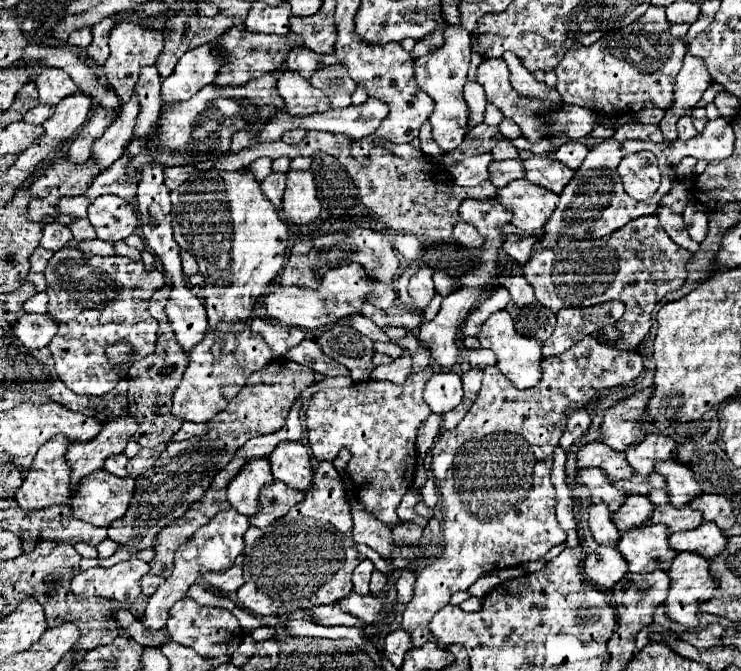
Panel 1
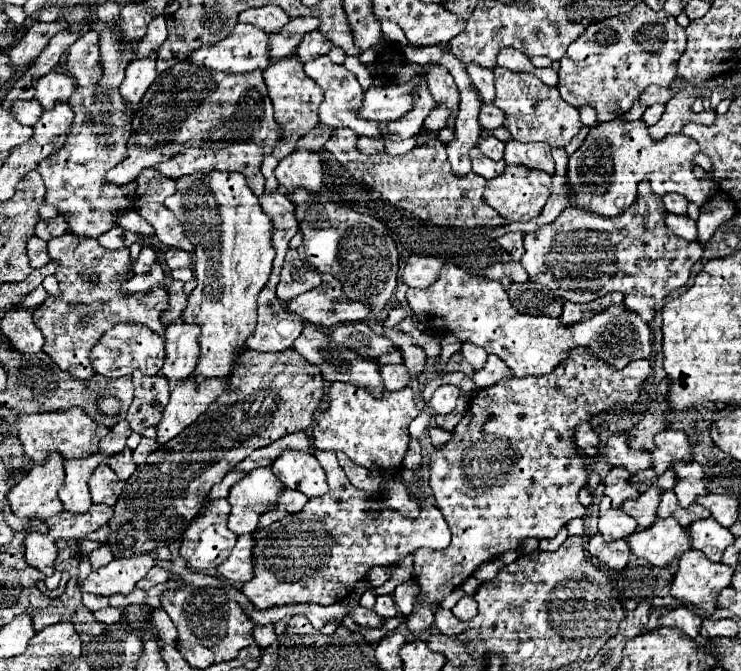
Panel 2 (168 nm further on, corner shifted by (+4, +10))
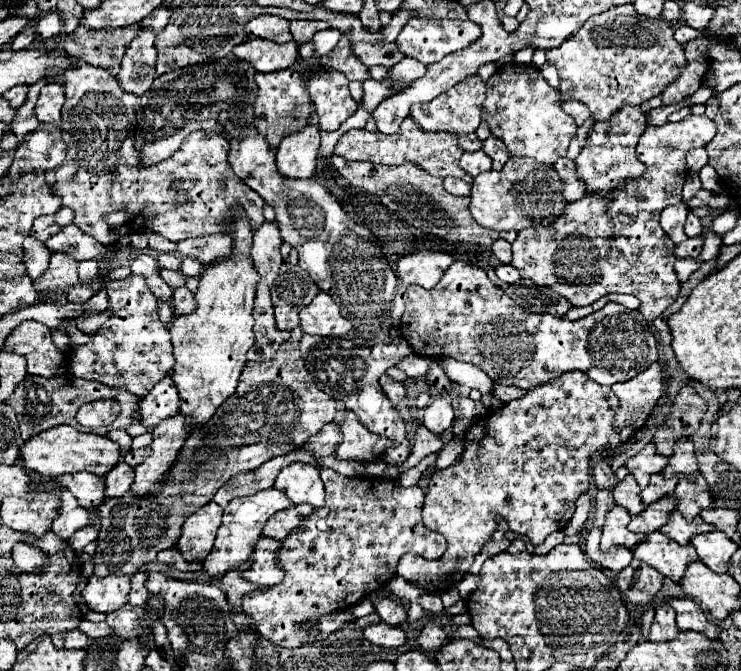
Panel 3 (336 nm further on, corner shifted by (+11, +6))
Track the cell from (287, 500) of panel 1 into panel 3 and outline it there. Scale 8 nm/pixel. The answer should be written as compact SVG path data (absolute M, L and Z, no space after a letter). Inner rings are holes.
M297 504L295 508L289 508L285 512L277 512L265 524L263 536L275 538L275 540L285 540L293 530L297 530L299 522L305 520L311 512L313 512L313 506L309 506L309 504Z

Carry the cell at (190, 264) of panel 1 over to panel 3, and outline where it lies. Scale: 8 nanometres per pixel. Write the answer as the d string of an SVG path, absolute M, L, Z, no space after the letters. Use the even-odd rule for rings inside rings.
M167 252L167 254L159 254L159 256L157 256L157 266L159 266L159 268L169 268L169 270L179 270L181 260L179 260L177 254Z

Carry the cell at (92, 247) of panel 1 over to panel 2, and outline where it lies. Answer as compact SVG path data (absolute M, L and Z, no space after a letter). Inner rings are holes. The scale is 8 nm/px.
M110 228L98 238L98 244L104 248L128 248L138 236L132 232L126 232L124 228Z

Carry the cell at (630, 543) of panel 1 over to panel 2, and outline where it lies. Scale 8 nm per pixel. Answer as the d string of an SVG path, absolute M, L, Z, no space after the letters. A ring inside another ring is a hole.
M658 518L650 528L626 538L632 554L654 566L674 568L678 556L690 550L686 530L674 518Z

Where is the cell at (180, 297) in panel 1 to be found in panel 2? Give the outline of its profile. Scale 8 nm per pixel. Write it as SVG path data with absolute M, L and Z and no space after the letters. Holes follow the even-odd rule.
M178 318L166 328L166 360L162 366L162 376L166 376L170 382L184 380L194 372L200 356L198 336L200 328L184 318Z

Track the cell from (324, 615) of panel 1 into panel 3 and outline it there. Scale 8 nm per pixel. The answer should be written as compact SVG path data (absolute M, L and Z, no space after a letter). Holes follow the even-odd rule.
M383 622L369 626L367 630L363 630L363 634L371 644L377 644L377 646L383 646L383 648L389 648L389 650L395 650L395 648L399 648L407 642L405 630L401 630L399 626L383 624Z

